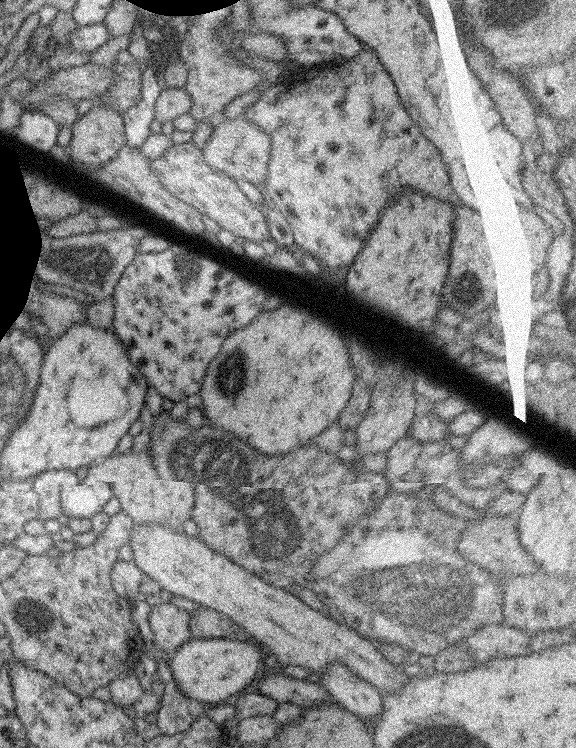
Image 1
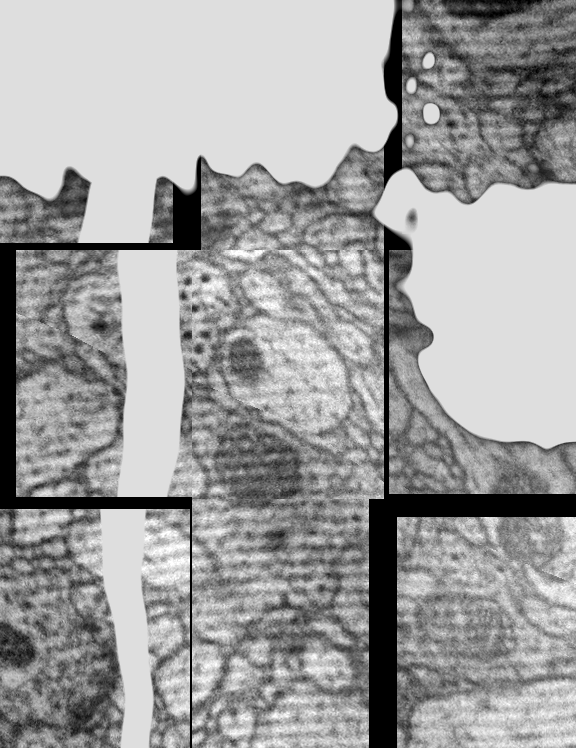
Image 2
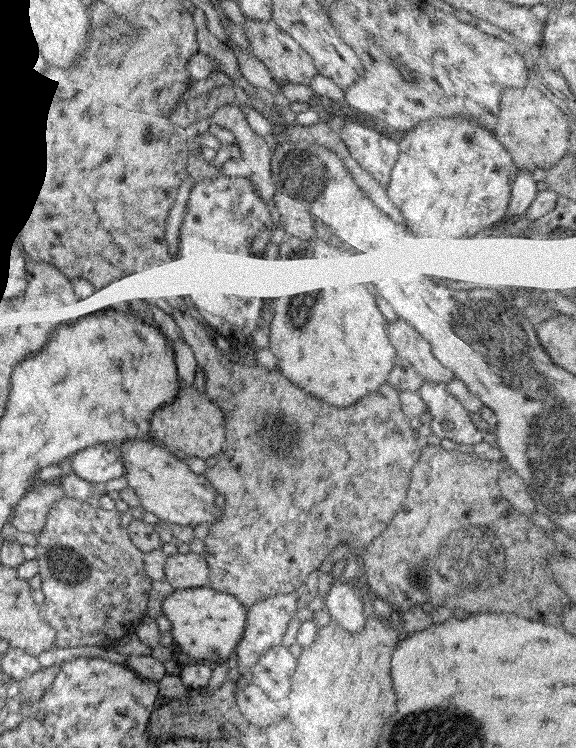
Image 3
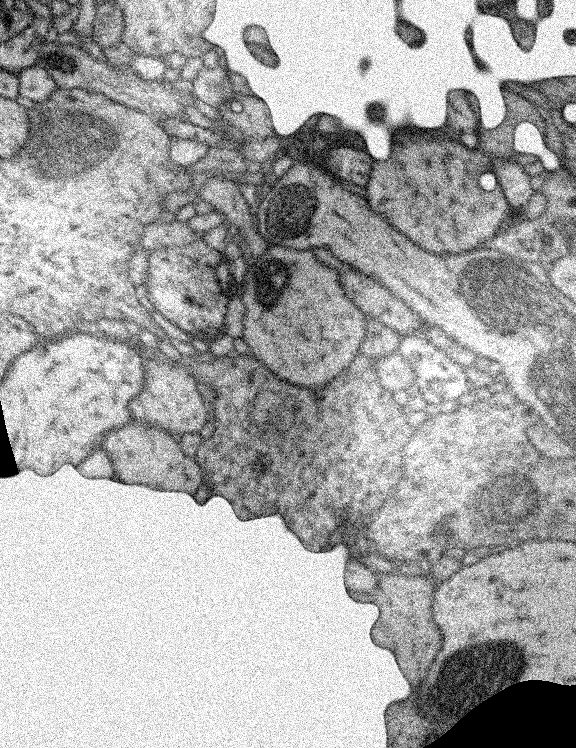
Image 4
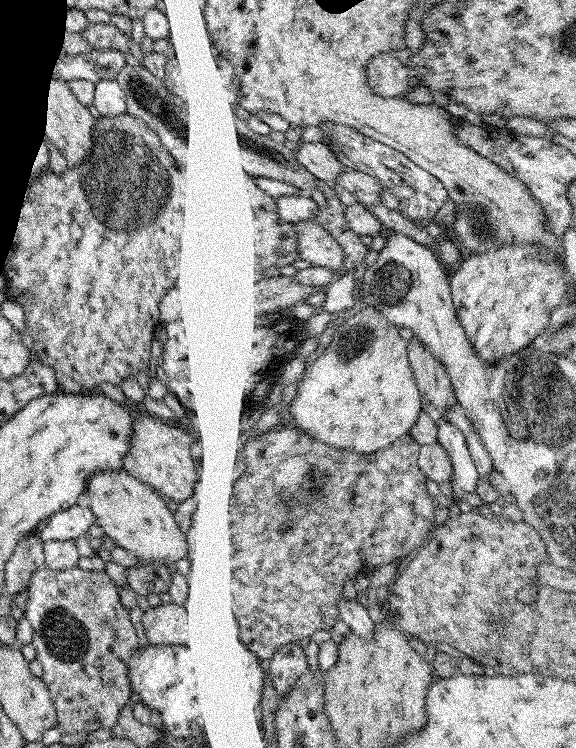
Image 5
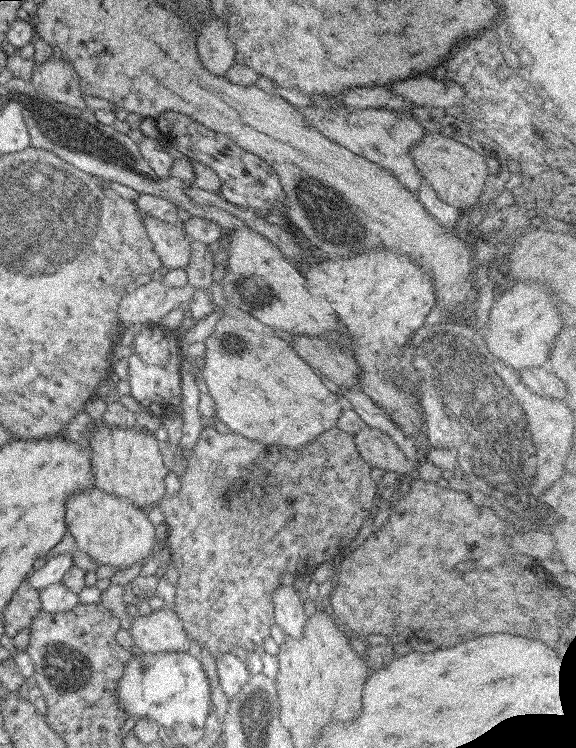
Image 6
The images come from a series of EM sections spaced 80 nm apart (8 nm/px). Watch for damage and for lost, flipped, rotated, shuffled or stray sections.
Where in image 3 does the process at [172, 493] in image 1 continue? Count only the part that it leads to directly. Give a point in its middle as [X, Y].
[194, 425]

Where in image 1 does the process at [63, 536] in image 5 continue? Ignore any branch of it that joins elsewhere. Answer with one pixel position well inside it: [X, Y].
[85, 493]

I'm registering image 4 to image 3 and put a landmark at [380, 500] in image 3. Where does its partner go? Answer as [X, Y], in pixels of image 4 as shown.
[373, 483]

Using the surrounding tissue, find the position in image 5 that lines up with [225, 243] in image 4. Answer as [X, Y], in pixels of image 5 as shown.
[318, 300]

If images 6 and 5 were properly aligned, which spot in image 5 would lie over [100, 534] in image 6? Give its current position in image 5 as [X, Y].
[114, 507]

